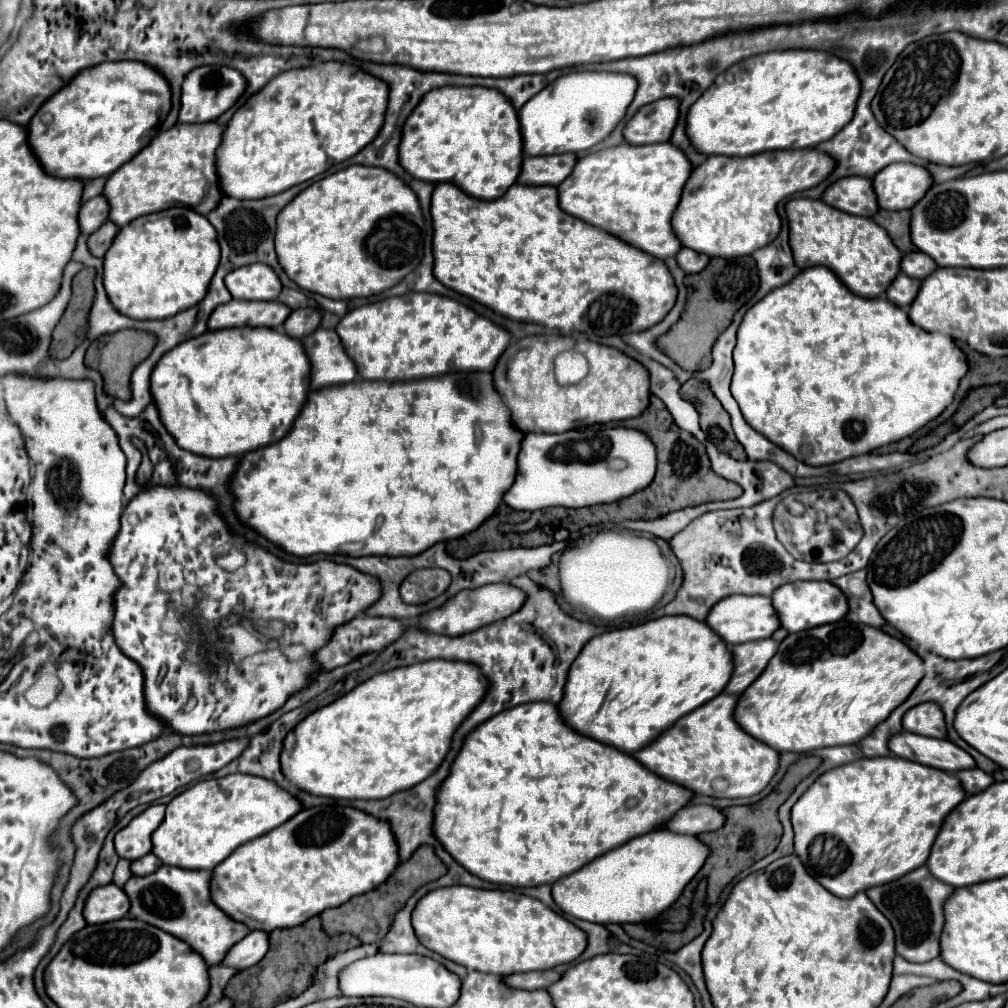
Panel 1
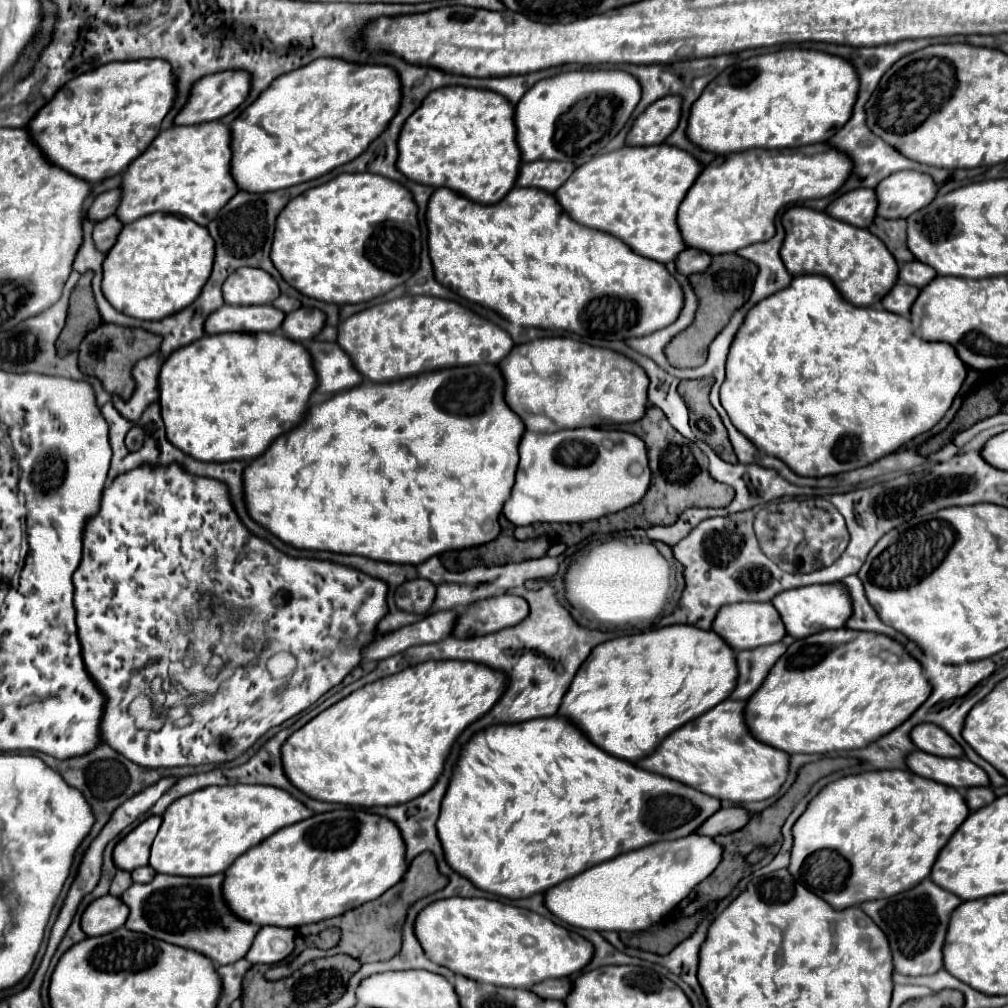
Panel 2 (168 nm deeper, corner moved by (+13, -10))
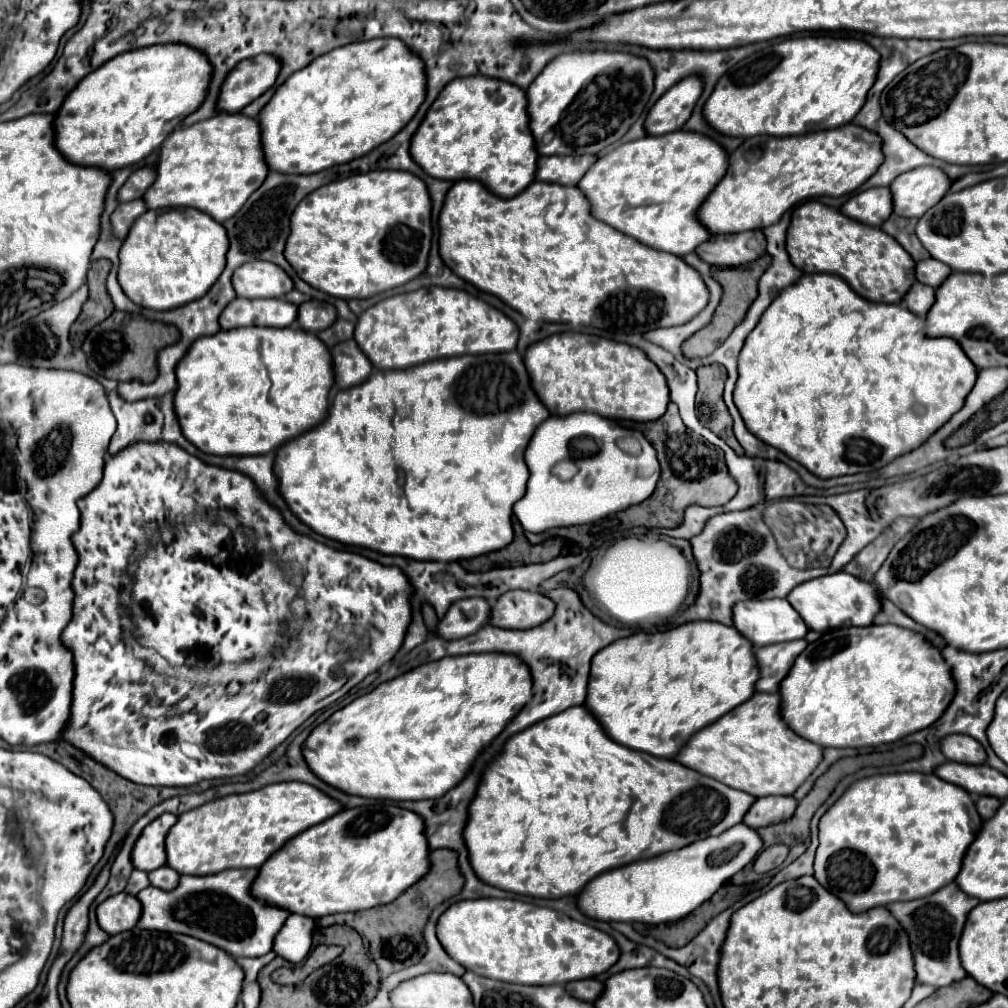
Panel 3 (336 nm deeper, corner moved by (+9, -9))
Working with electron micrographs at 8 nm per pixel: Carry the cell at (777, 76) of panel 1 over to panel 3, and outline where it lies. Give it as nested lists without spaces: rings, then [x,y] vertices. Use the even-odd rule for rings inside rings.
[[[789,37],[724,73],[704,105],[706,123],[728,137],[792,137],[852,123],[874,85],[880,55],[856,39]]]

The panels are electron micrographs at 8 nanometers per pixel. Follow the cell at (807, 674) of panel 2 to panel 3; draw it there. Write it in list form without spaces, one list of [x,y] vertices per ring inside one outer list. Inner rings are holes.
[[[896,625],[842,627],[808,643],[780,683],[780,715],[802,739],[820,747],[876,747],[932,725],[954,697],[950,665],[918,633]]]

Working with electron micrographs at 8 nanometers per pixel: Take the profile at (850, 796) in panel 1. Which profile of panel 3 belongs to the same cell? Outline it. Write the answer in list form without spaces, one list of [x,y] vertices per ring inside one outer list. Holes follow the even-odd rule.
[[[888,773],[872,775],[852,783],[844,795],[822,815],[818,823],[818,849],[814,859],[816,881],[840,897],[852,913],[862,913],[894,901],[912,901],[934,893],[954,881],[962,857],[982,827],[974,799],[962,787],[946,783],[936,775]]]

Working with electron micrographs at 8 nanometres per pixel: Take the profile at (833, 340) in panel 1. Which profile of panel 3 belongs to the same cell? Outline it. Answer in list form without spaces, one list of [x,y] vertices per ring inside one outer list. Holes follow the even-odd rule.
[[[812,273],[812,275],[802,275],[794,285],[786,287],[776,301],[770,303],[766,313],[760,317],[758,325],[754,331],[746,337],[746,343],[742,347],[742,353],[738,357],[738,381],[734,387],[734,405],[738,407],[748,431],[756,435],[758,439],[766,441],[766,445],[772,445],[786,453],[790,459],[798,461],[810,473],[830,479],[830,477],[840,477],[840,475],[850,475],[850,473],[868,473],[868,471],[878,471],[880,467],[888,465],[896,457],[910,453],[910,449],[916,449],[916,445],[922,445],[926,437],[934,433],[934,429],[942,427],[962,405],[964,397],[970,393],[974,381],[978,377],[978,369],[966,353],[962,353],[960,345],[950,339],[950,337],[926,337],[924,333],[924,319],[910,313],[902,305],[888,305],[888,303],[870,303],[862,299],[858,293],[850,289],[850,285],[844,279],[838,279],[836,275],[828,273]]]

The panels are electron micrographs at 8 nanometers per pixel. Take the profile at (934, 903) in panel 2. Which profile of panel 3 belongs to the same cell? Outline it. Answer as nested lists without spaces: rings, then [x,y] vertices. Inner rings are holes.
[[[948,883],[942,889],[934,891],[928,897],[906,901],[906,903],[890,903],[888,909],[898,919],[898,923],[906,929],[912,957],[914,957],[914,969],[916,977],[922,983],[938,987],[952,985],[966,977],[966,971],[960,965],[958,959],[958,939],[962,935],[962,927],[966,923],[966,915],[970,909],[978,905],[978,899],[962,893],[956,883]]]

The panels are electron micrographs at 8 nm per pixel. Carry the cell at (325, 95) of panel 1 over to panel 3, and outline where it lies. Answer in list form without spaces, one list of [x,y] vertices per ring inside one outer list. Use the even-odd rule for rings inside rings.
[[[372,39],[350,43],[316,57],[306,69],[292,73],[258,113],[264,161],[270,171],[286,175],[312,175],[332,165],[358,159],[392,139],[418,111],[426,95],[424,63],[398,39]]]

